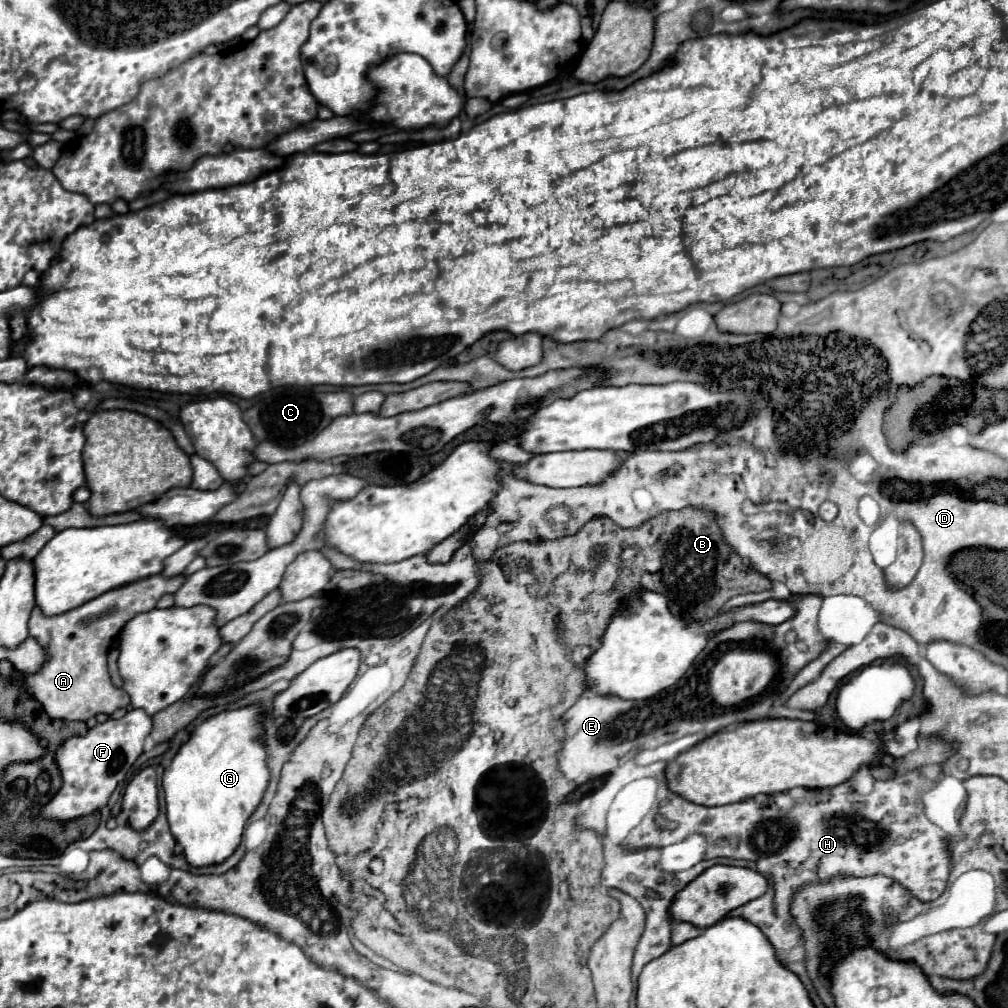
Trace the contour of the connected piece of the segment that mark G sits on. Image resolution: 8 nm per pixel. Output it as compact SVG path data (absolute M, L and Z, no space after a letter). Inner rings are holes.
M255 706L221 712L201 726L197 726L187 744L175 754L171 766L163 774L163 790L167 802L167 820L171 826L171 834L177 844L183 848L185 860L189 866L213 866L225 862L239 846L245 822L251 818L255 808L259 806L263 792L269 784L269 770L265 764L265 748L259 742L261 736L261 710Z

